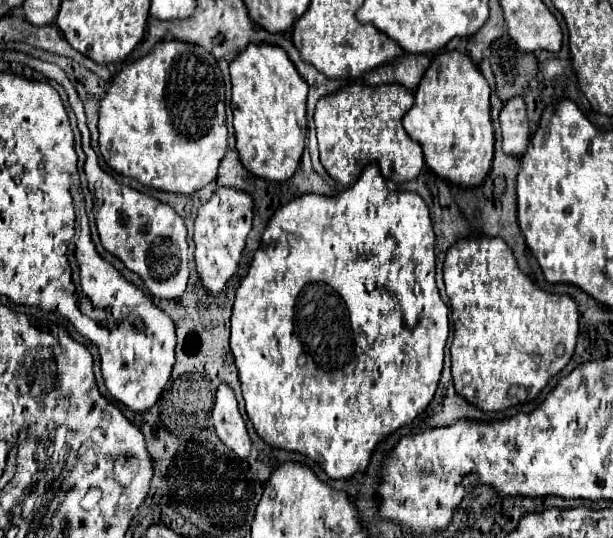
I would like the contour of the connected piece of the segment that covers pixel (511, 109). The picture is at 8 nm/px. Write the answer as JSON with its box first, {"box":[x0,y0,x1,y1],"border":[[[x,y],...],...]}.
{"box":[500,97,530,157],"border":[[[512,97],[504,103],[500,113],[500,125],[502,125],[502,147],[506,155],[522,157],[530,143],[530,127],[526,117],[526,105],[522,97]]]}

